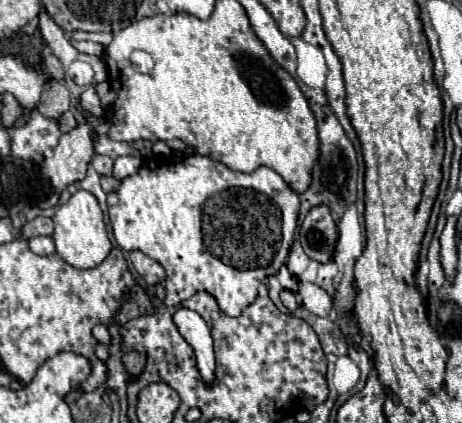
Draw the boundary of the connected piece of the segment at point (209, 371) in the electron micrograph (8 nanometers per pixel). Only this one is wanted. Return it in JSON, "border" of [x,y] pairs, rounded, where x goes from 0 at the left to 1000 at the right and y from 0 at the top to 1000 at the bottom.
{"border":[[[383,730],[374,759],[396,792],[396,801],[418,820],[426,844],[426,868],[442,905],[457,910],[465,896],[465,844],[461,844],[461,801],[448,764],[431,740],[413,730]]]}

